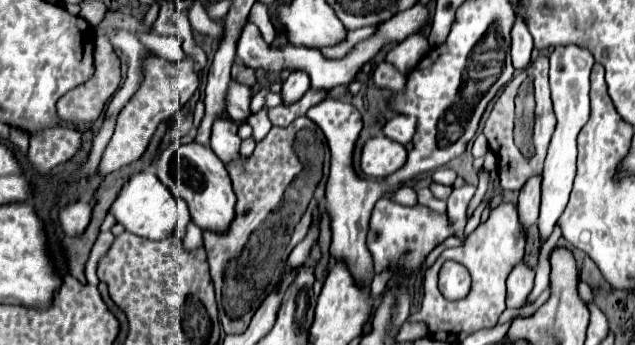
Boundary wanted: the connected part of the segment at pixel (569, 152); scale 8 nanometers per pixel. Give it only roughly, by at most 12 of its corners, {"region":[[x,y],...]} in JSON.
{"region":[[576,45],[550,55],[558,119],[542,177],[544,243],[576,177],[576,135],[590,113],[594,57]]}

